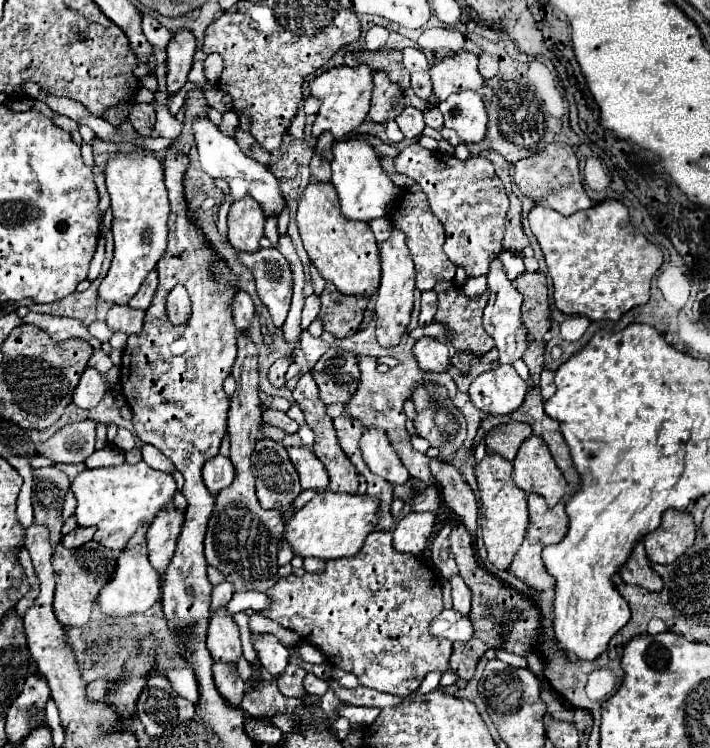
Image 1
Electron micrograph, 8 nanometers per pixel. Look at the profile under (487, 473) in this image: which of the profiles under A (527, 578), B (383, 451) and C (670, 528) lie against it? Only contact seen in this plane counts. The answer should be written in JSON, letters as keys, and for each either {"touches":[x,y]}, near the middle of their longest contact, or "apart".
{"A":{"touches":[524,534]},"B":"apart","C":"apart"}

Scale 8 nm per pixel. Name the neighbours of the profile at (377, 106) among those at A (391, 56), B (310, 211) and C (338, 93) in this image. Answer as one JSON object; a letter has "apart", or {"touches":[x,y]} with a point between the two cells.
{"A":{"touches":[390,80]},"B":"apart","C":{"touches":[370,94]}}

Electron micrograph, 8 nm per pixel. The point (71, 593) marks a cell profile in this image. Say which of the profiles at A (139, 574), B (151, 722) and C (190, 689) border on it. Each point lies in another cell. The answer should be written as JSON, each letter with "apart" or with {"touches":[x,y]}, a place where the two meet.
{"A":{"touches":[109,581]},"B":"apart","C":"apart"}

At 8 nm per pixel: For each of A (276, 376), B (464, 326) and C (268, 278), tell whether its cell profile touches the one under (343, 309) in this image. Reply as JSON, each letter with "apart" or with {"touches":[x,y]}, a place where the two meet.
{"A":"apart","B":"apart","C":"apart"}

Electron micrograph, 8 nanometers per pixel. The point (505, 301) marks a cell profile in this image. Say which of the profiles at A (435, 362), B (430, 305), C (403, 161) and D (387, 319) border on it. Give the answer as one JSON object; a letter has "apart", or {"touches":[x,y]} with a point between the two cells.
{"A":"apart","B":"apart","C":{"touches":[490,266]},"D":"apart"}

